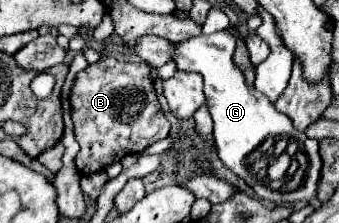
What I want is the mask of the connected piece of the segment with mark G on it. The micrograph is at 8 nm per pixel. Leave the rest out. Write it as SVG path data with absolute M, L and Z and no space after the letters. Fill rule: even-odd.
M219 31L213 35L197 35L187 41L175 43L173 45L173 63L177 65L179 71L197 71L203 75L205 83L205 99L207 99L207 109L213 119L213 139L217 145L217 155L221 163L231 169L237 177L241 177L261 199L267 199L271 203L295 203L295 201L309 201L313 207L319 207L315 197L317 181L319 181L319 171L321 171L321 157L319 157L319 143L309 139L305 133L297 133L293 129L293 123L289 117L283 113L277 113L273 109L271 101L259 93L257 89L249 89L245 83L245 77L241 69L233 61L235 53L235 41L229 31ZM271 135L291 135L301 143L301 151L309 157L309 169L307 169L307 181L295 193L281 193L281 191L271 191L265 187L257 177L249 175L249 163L247 157Z

